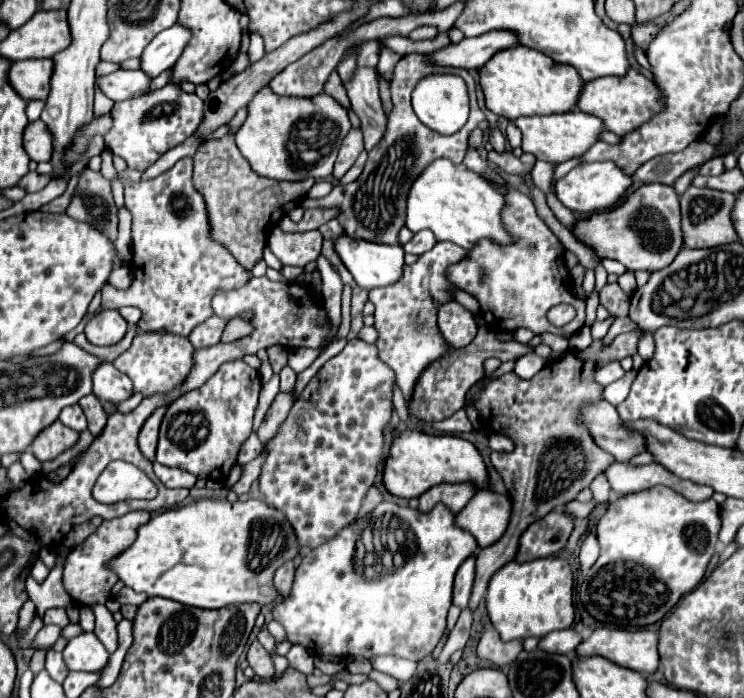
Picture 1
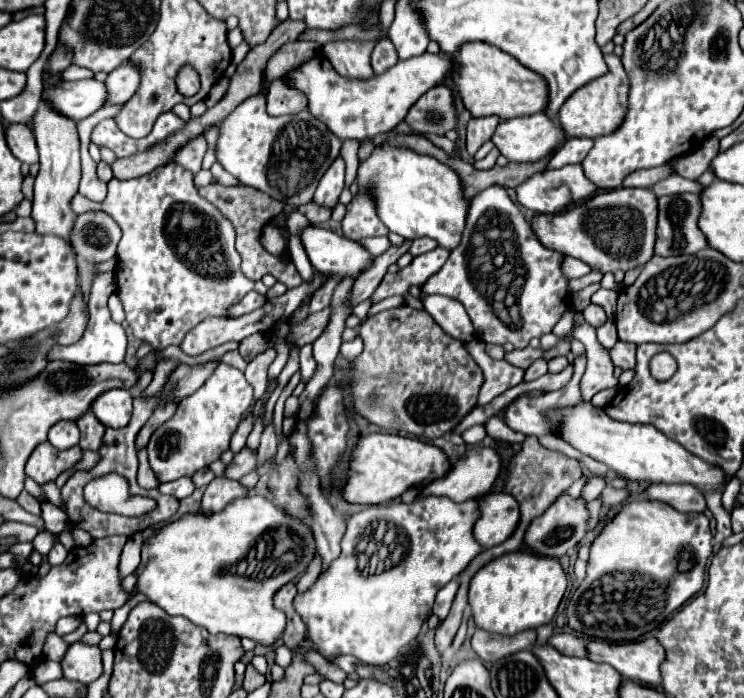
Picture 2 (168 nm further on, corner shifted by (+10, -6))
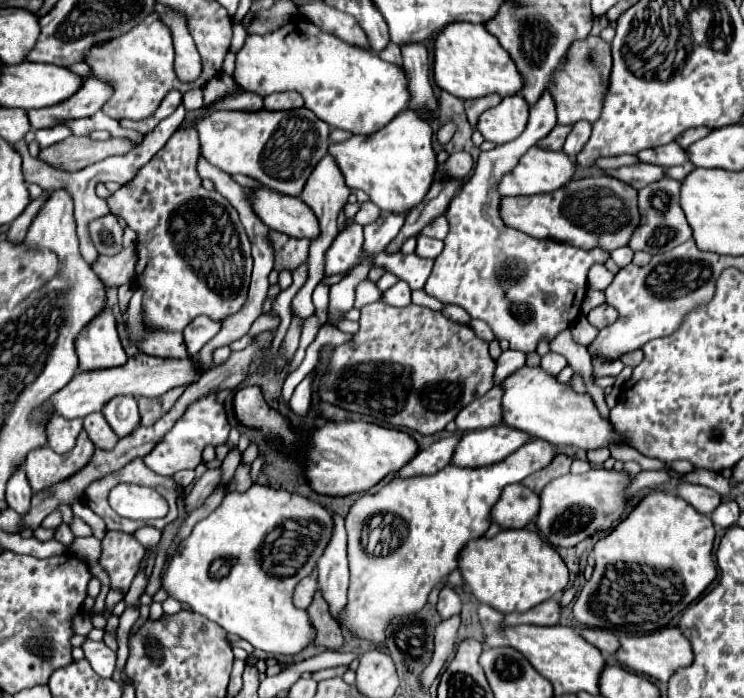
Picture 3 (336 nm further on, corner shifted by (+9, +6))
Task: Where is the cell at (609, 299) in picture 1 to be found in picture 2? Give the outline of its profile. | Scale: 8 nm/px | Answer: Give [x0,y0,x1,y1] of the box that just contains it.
[584,304,608,328]

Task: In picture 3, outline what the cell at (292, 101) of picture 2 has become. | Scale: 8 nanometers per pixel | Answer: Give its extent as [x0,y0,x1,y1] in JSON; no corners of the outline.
[263,92,303,110]

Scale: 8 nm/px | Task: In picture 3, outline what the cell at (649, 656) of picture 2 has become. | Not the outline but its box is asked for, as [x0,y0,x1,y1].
[613,626,693,682]

